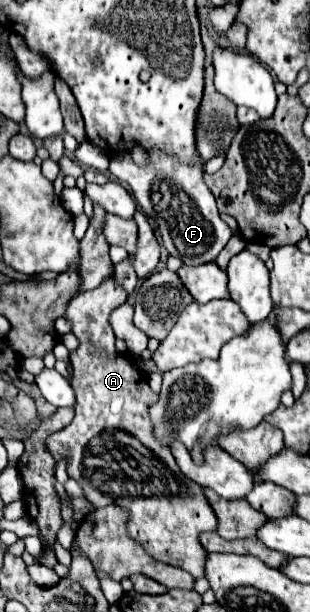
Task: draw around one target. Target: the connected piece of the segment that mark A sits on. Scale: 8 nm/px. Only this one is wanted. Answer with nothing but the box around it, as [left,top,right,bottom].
[47,278,217,578]

